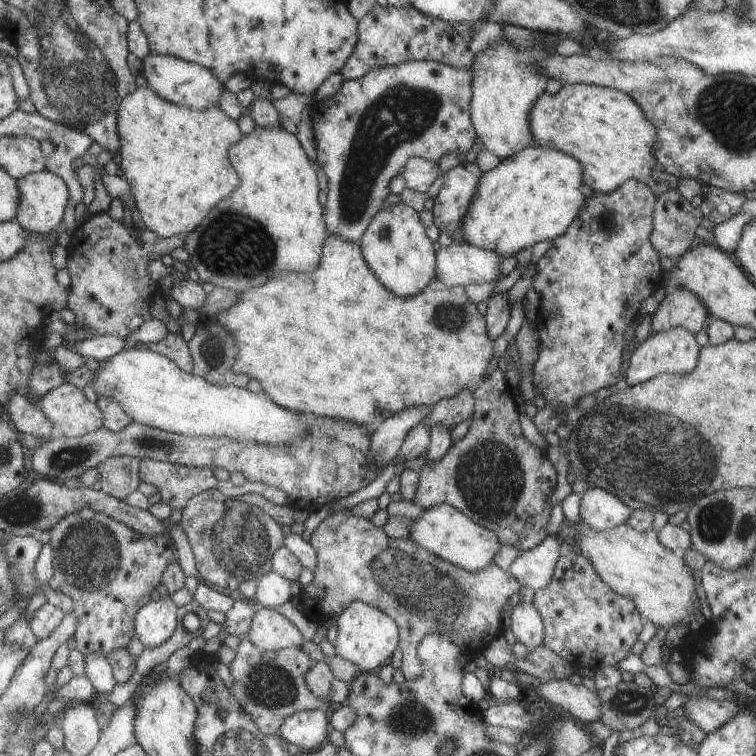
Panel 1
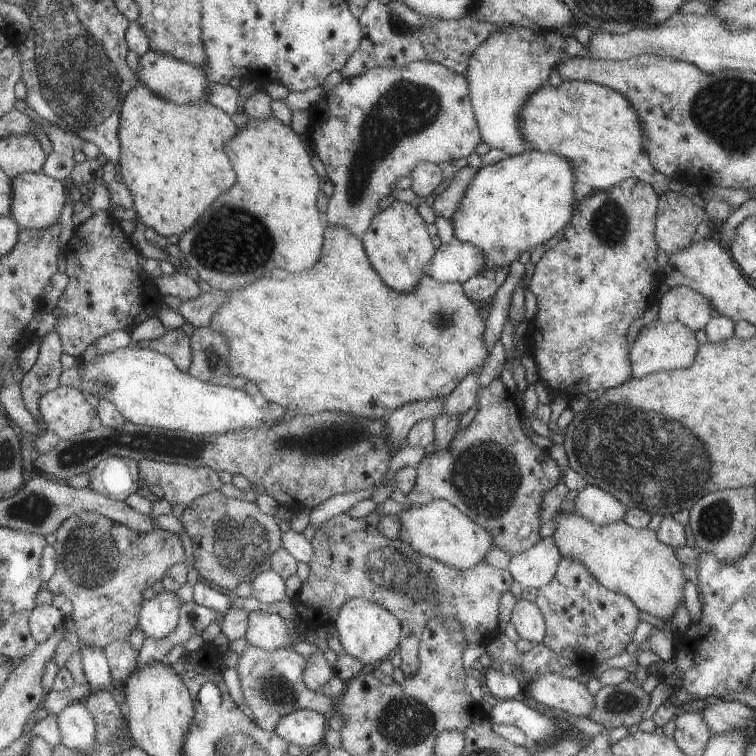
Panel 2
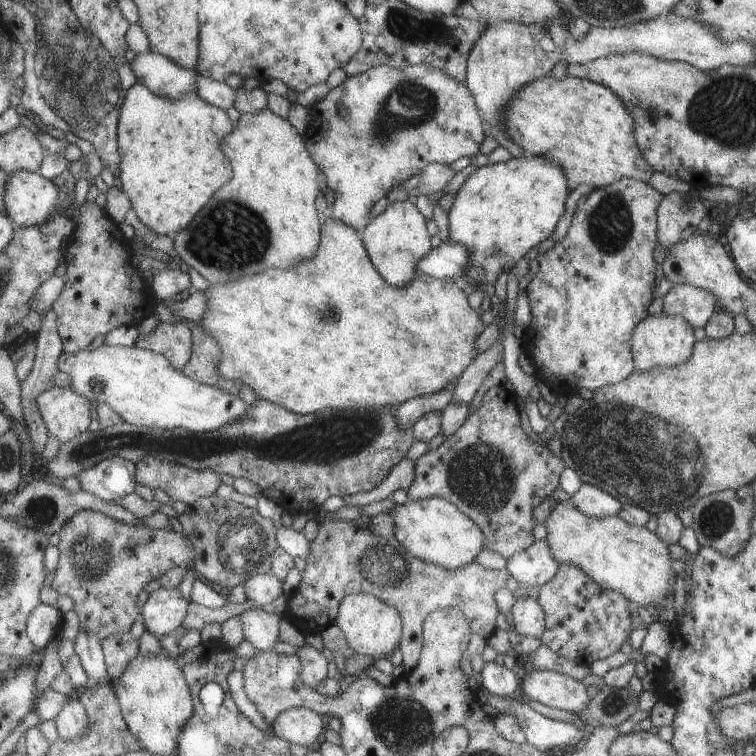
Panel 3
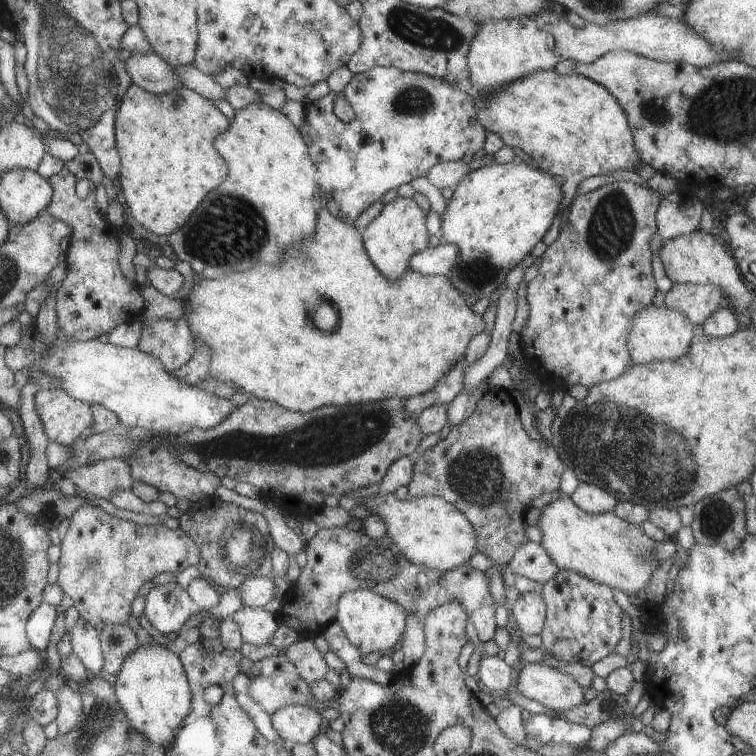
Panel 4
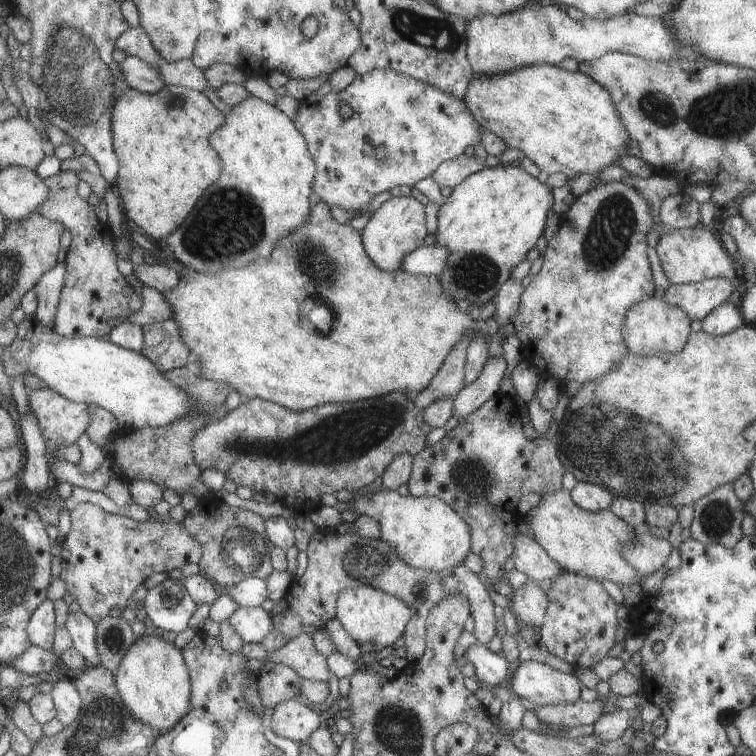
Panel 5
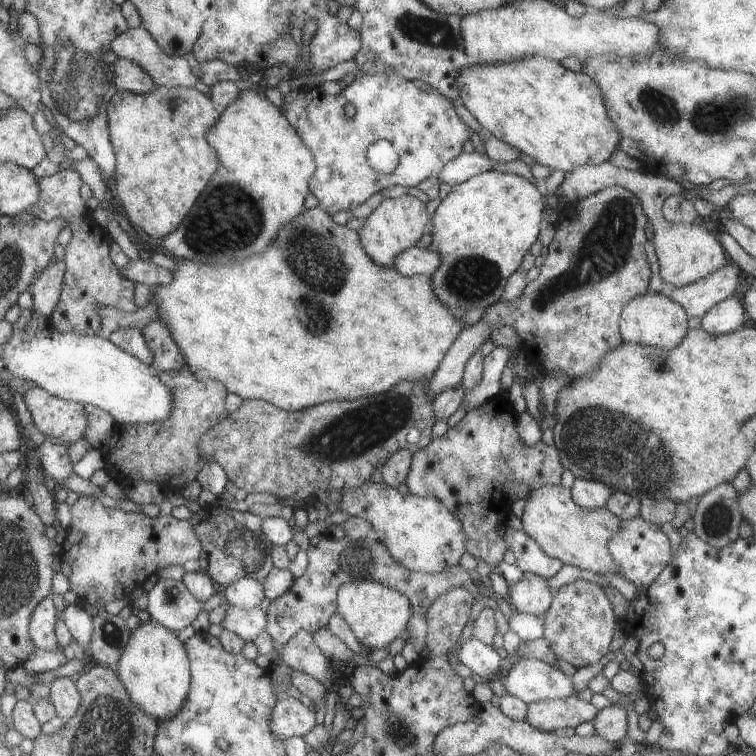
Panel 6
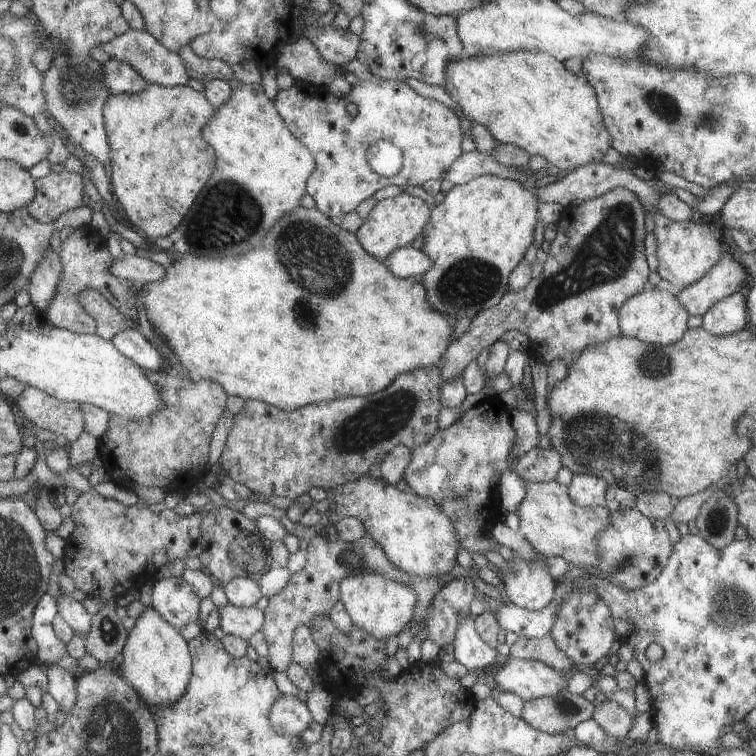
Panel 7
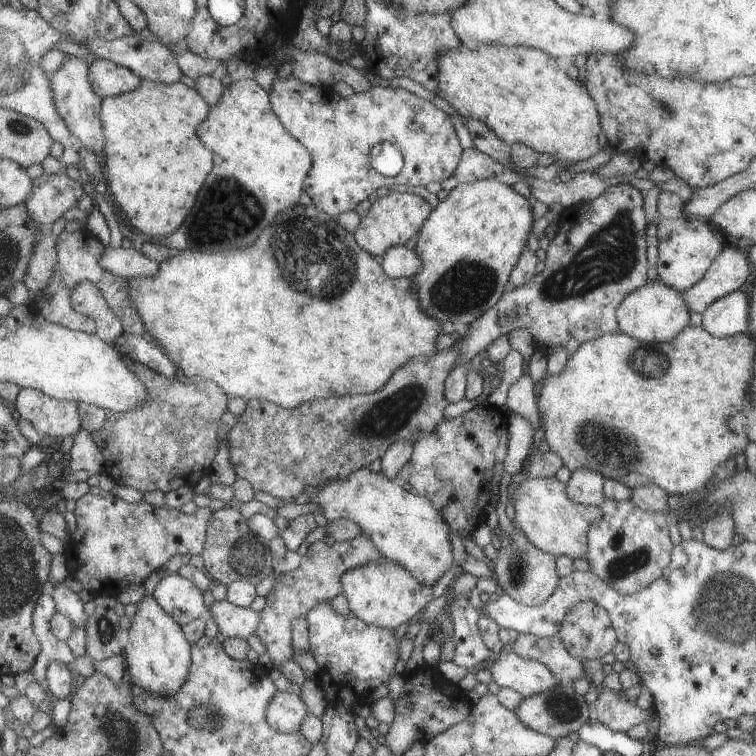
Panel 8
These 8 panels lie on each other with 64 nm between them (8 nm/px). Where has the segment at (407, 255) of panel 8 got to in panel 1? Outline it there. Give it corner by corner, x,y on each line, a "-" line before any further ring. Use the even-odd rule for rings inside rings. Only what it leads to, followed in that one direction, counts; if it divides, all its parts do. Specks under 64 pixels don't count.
467,242
441,247
435,262
436,278
447,287
495,283
501,279
501,257

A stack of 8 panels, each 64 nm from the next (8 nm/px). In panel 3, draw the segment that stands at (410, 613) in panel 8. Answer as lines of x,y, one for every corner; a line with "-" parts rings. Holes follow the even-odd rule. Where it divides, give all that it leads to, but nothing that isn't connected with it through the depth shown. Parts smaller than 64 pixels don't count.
350,593
343,597
333,624
343,632
347,648
351,652
374,659
393,652
395,644
400,641
399,634
402,634
402,618
396,608
387,606
385,602
367,593

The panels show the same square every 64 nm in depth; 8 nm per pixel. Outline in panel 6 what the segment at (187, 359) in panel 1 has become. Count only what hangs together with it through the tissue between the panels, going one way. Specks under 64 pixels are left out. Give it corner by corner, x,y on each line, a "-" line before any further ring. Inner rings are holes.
153,320
142,329
142,335
147,348
151,350
152,371
161,374
163,371
177,370
185,366
185,358
179,352
174,338
171,338
171,331
167,328
167,324

